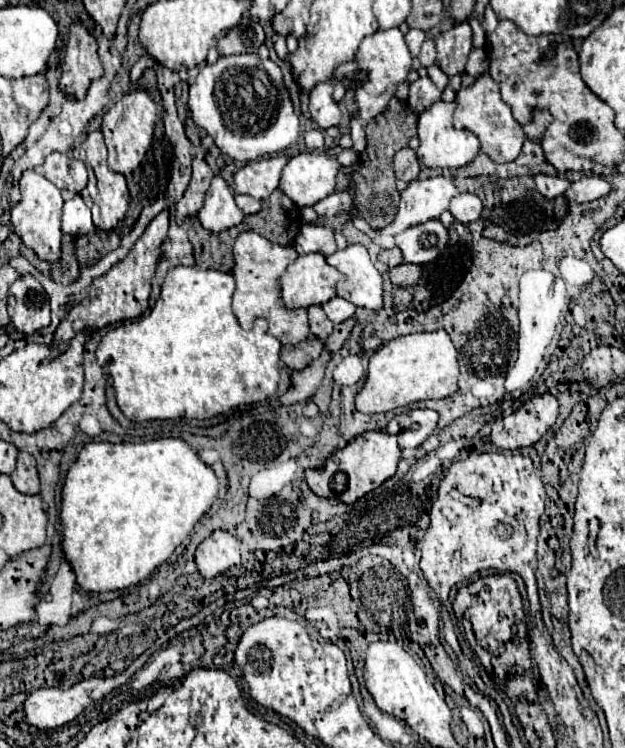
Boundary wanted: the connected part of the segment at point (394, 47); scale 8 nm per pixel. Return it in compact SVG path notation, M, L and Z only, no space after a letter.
M387 28L387 30L377 30L375 34L367 36L357 50L357 64L359 64L359 70L369 72L367 82L355 90L355 98L359 104L359 116L351 120L352 148L355 148L357 154L360 155L366 148L365 124L387 108L389 100L395 96L397 86L405 82L407 72L411 68L411 52L405 44L403 32L399 28Z

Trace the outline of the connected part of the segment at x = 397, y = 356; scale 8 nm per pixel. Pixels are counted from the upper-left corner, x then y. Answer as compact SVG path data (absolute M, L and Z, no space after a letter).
M445 330L399 336L391 342L385 342L371 356L367 366L367 380L355 398L355 406L359 412L373 414L389 412L419 400L447 398L459 390L457 376L459 376L457 348L453 346Z

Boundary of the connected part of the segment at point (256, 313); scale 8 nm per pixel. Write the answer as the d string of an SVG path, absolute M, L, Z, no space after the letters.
M241 232L233 244L233 258L235 268L233 276L237 280L237 288L233 294L233 312L239 320L239 324L245 330L253 328L253 322L257 318L265 318L269 322L269 334L281 340L281 344L299 344L309 336L309 322L307 322L307 310L305 308L287 308L281 300L281 276L285 268L297 258L297 252L293 246L279 246L271 244L257 232Z

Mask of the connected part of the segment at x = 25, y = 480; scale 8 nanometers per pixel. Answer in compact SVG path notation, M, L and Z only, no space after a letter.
M21 452L17 458L17 468L11 474L13 486L23 494L39 494L39 476L35 458L29 452Z

